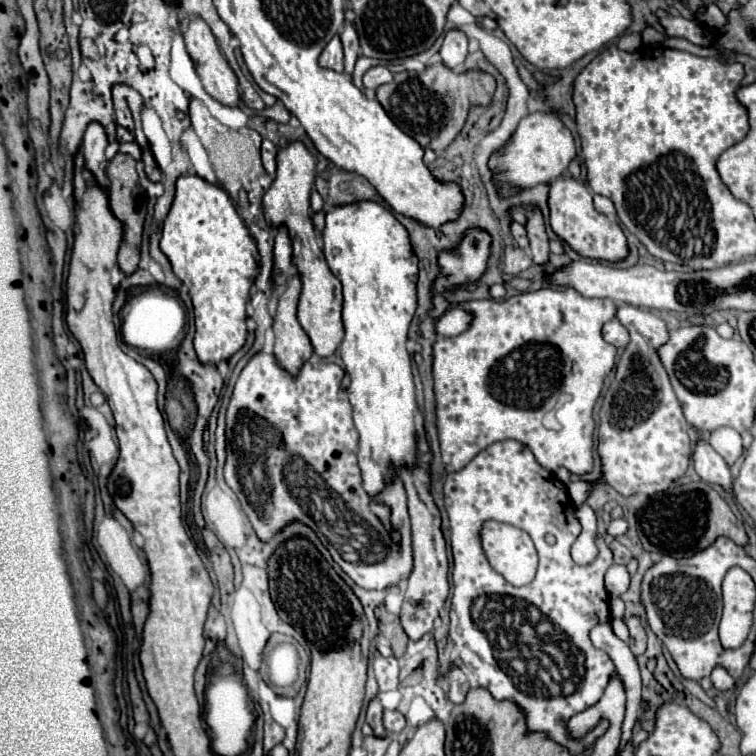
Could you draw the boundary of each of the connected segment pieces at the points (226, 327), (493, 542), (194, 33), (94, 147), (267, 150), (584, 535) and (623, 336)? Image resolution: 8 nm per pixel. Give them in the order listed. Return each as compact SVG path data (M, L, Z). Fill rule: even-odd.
M183 174L177 178L175 184L175 200L171 204L171 210L163 224L163 238L161 238L161 250L169 258L175 276L189 286L189 294L193 300L195 310L195 352L199 356L199 362L203 364L219 364L221 360L231 358L247 338L247 302L251 298L249 290L257 278L259 272L259 252L257 244L241 220L231 196L219 186L203 180L197 174Z
M485 522L481 530L483 538L483 550L489 558L489 564L513 586L525 586L535 578L537 572L537 550L533 546L533 540L529 534L521 528L515 528L511 524L501 524L501 522Z
M201 18L191 20L187 32L183 34L183 40L185 40L187 52L191 54L191 58L195 62L197 74L199 74L199 78L201 78L207 94L213 100L217 100L217 102L221 102L225 106L231 106L231 108L239 106L239 102L241 102L241 96L239 96L239 80L237 80L233 68L227 64L225 56L221 54L221 50L217 46L217 40L215 40L215 36L213 36L213 32L209 28L209 24L205 20L201 20Z
M93 122L89 124L85 136L83 136L83 166L93 174L93 180L97 182L99 188L107 188L107 158L105 158L105 148L107 148L107 136L101 124Z
M263 140L261 144L261 158L263 158L263 168L267 170L269 176L275 176L275 156L277 156L277 146L271 140Z
M585 504L585 508L577 508L577 520L581 522L581 534L575 540L571 548L571 556L577 564L589 564L597 558L599 548L597 548L597 516L591 506Z
M613 318L603 326L603 338L605 342L613 344L615 348L623 348L629 342L629 332L617 318Z

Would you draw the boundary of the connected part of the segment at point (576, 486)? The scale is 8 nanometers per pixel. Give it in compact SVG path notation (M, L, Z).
M571 482L571 484L567 484L567 494L573 500L573 504L577 504L577 506L587 500L589 490L591 490L591 484L587 484L587 482Z

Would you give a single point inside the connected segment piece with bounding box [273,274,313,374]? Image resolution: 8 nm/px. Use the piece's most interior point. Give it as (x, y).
(292, 347)

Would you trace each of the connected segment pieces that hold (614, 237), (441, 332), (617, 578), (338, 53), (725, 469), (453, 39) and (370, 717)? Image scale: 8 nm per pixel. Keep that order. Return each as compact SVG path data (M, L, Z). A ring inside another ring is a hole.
M561 176L549 184L549 212L551 212L551 228L563 238L575 252L585 258L599 260L621 260L627 256L627 238L617 222L611 222L607 216L599 214L593 206L591 192L575 178Z
M453 308L435 322L435 334L437 336L457 336L465 332L469 324L471 324L471 314L461 308Z
M613 564L605 574L605 588L611 598L619 598L629 586L629 572L625 566Z
M335 36L327 46L325 50L321 52L319 56L319 64L323 68L331 68L335 72L343 72L343 46L341 46L341 40L339 36Z
M705 440L697 442L693 452L693 462L695 462L695 472L701 476L701 480L709 484L719 484L725 492L733 494L735 476L731 474L731 468Z
M449 30L445 34L445 40L443 40L439 54L441 54L441 60L447 68L451 68L451 70L463 68L463 62L467 56L467 42L469 40L461 30Z
M371 700L369 704L369 710L367 710L367 724L373 728L373 734L379 736L379 738L385 738L387 732L383 728L383 722L381 722L381 716L383 716L383 708L379 704L379 700Z

